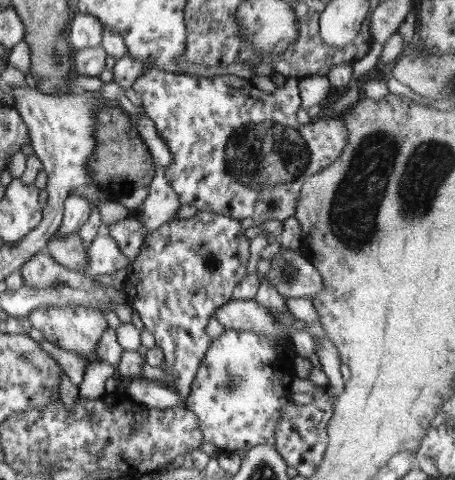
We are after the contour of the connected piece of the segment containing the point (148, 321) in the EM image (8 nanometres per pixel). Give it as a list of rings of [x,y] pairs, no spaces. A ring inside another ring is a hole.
[[[199,212],[190,219],[177,220],[173,218],[171,221],[167,221],[161,225],[157,230],[154,230],[151,234],[147,234],[144,237],[143,244],[140,248],[139,256],[133,265],[129,266],[129,275],[126,278],[126,282],[123,286],[123,293],[127,299],[127,303],[132,309],[137,311],[141,317],[141,321],[144,323],[144,327],[147,328],[155,337],[157,347],[161,347],[165,353],[165,361],[161,367],[165,373],[169,373],[175,377],[171,389],[175,389],[177,394],[181,394],[181,400],[187,401],[187,396],[191,389],[191,384],[195,379],[198,368],[200,367],[203,357],[207,354],[207,351],[211,348],[212,338],[205,333],[205,327],[209,323],[209,318],[215,313],[217,307],[229,302],[232,298],[233,289],[246,277],[247,264],[250,257],[250,233],[243,232],[243,227],[239,220],[226,217],[225,215],[213,214],[212,212]]]

